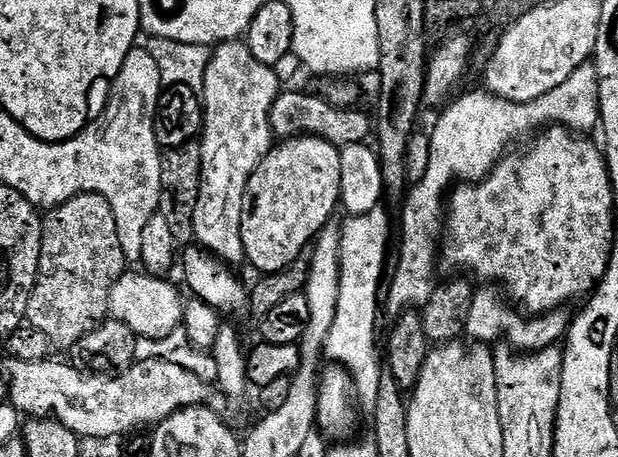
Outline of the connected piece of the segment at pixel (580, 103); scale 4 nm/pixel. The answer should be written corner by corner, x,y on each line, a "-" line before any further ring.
591,61
574,68
566,84
558,84
558,88
529,102
511,102
480,90
473,94
464,94
457,102
449,101
443,107
444,115
437,120
436,127
430,130
432,155
429,168
424,178
411,185
403,197
400,256
388,300
393,313
422,308
433,296
436,287
434,276
436,258
438,262
438,239
443,233
445,198
453,185
452,177
460,178
456,180
463,180
468,184
487,178
496,163
505,157
509,149
507,146
511,142
524,137
527,139
533,132
539,132
553,124
567,126
577,132
592,132
588,130
600,126
600,81

